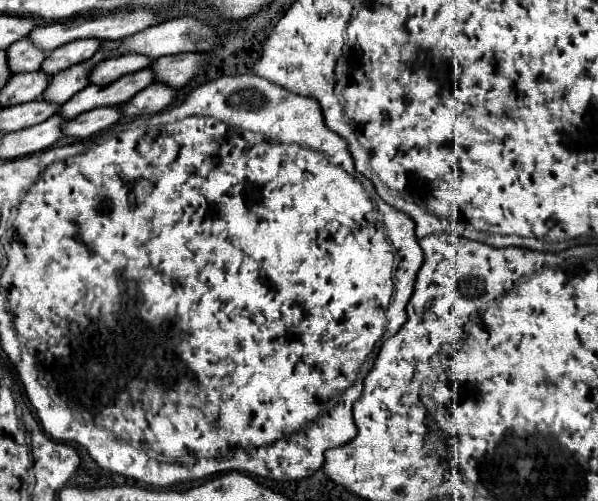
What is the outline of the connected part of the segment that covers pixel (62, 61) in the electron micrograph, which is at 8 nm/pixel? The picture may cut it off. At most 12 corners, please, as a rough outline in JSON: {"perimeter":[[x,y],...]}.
{"perimeter":[[74,40],[48,54],[40,70],[66,70],[92,58],[104,40]]}

